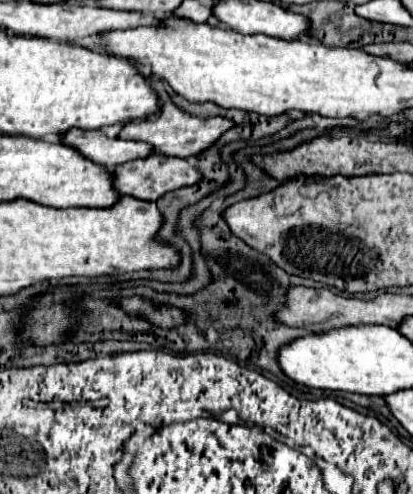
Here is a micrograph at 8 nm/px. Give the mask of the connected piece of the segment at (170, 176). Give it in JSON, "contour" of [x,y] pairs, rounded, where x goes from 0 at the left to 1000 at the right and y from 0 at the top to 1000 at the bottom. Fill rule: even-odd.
{"contour":[[[366,312],[356,320],[303,328],[283,336],[269,348],[269,356],[274,356],[274,381],[288,393],[308,393],[337,405],[370,405],[370,409],[409,385],[462,377],[487,364],[487,352],[472,344],[472,336],[453,320],[414,320],[414,316],[390,316],[390,312]]]}

